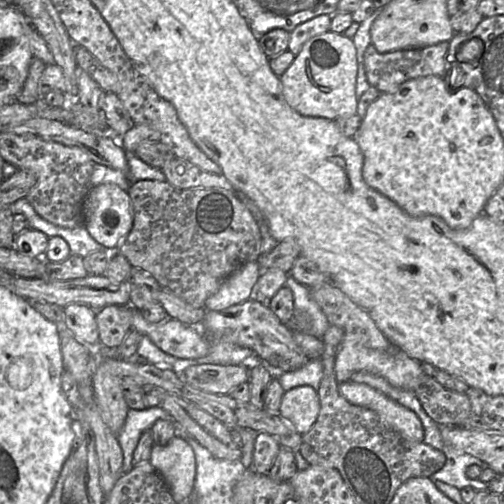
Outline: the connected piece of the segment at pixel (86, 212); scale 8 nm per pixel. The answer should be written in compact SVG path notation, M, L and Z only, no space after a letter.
M111 183L91 187L83 201L83 224L96 242L114 252L133 227L127 191Z

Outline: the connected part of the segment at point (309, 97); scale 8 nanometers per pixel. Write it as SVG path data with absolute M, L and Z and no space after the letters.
M332 31L310 38L295 56L291 66L280 76L282 91L289 106L302 116L336 120L357 115L359 98L356 96L358 63L353 39Z

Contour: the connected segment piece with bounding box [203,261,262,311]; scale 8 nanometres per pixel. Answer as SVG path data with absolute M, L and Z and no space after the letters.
M257 261L243 264L227 277L219 290L204 303L203 309L222 311L252 297L252 289L262 273Z

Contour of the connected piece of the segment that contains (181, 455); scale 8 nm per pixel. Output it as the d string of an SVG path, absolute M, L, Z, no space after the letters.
M176 434L165 445L153 445L149 462L165 481L176 503L193 495L195 456L183 437Z

